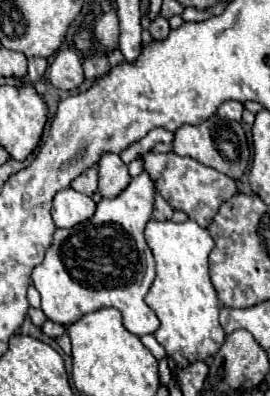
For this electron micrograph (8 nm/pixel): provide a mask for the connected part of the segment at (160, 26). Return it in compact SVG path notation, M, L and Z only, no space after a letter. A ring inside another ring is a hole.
M158 16L152 24L150 24L150 34L154 40L164 40L168 34L170 34L170 26L168 26L168 20Z

